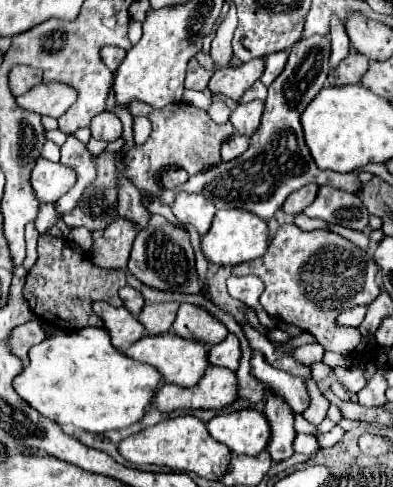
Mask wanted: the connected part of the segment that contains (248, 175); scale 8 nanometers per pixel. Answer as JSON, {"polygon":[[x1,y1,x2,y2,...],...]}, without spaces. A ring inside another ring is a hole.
{"polygon":[[312,35,310,39,300,39,298,43,294,43,290,55,288,55,288,63,282,71,282,75,278,75,278,79,274,79,274,83,268,87,268,99,266,99,266,107,262,113,262,123,258,127,258,131,250,137,250,147,246,153,242,153,238,159,228,161,228,163,220,163,214,165,206,171,200,171,196,175,192,175,184,185,168,191,162,189,160,193,160,203,162,205,172,205,174,197,178,191,182,191,182,187,190,193,198,193,204,195,206,199,210,199,214,203,216,209,230,207,230,209,244,209,250,211,254,215,258,215,264,221,270,221,272,215,282,207,284,199,292,193,298,191,300,187,308,185,308,183,316,183,316,185,330,185,336,189,344,189,348,193,358,193,362,189,362,181,358,179,358,175,354,173,336,173,336,171,322,171,318,169,318,165,314,163,314,159,310,157,310,151,304,143,304,133,302,133,302,125,300,125,300,115,306,109,306,105,320,93,320,89,326,83,326,77,330,73,330,39,322,37,322,35]]}

